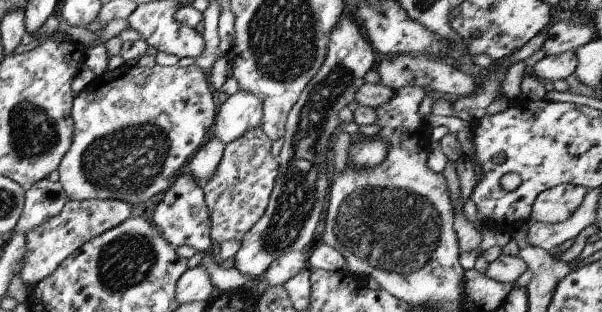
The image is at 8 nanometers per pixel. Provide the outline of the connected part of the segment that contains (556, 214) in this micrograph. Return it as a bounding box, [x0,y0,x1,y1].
[529,183,585,223]

